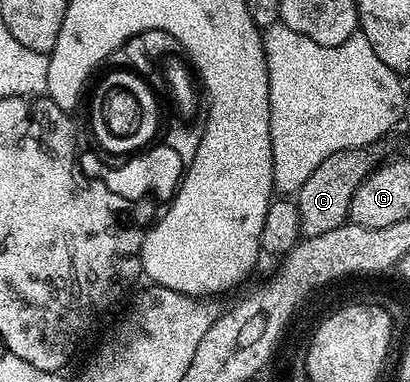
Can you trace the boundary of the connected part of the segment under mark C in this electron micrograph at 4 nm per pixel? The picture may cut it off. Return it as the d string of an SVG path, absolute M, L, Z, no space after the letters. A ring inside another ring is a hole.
M364 148L333 153L324 159L324 163L320 163L320 167L316 167L316 171L312 171L312 175L308 175L304 187L300 187L296 194L302 237L324 235L327 231L336 231L336 227L347 224L352 195L356 195L360 183L376 165L376 161L370 158L370 152L369 148Z

